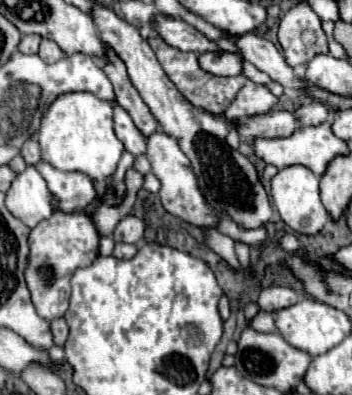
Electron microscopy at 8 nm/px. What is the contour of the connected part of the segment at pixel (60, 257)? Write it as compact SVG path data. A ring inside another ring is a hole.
M59 209L53 211L49 219L43 219L33 227L29 235L29 267L27 267L27 285L31 289L31 299L41 317L47 321L59 319L65 315L71 297L69 279L79 267L87 267L95 261L99 249L99 233L93 221L81 213L63 213Z

